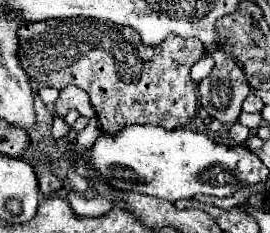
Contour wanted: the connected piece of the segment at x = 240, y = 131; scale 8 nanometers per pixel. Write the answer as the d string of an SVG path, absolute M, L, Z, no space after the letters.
M237 122L237 124L233 124L233 126L231 126L229 134L231 134L231 138L233 138L237 144L239 144L239 142L243 144L243 142L251 136L251 130L249 130L249 128L245 128L243 124L239 124L239 122Z

